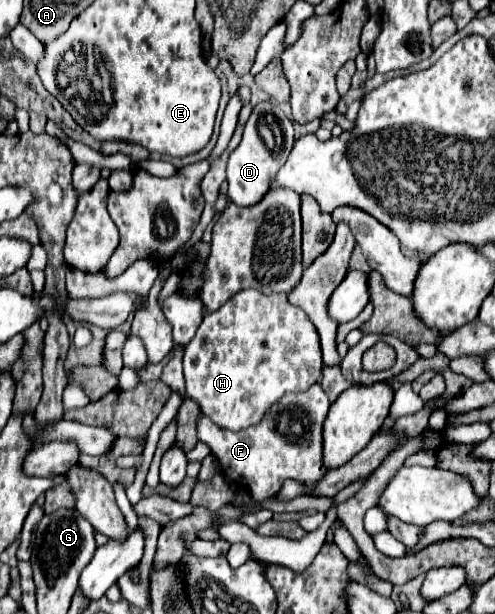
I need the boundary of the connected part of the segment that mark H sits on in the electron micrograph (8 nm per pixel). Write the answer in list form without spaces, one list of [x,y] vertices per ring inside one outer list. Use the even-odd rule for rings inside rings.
[[[254,289],[238,291],[218,311],[208,313],[198,327],[196,337],[184,349],[184,377],[186,395],[196,401],[206,417],[218,427],[240,431],[260,417],[276,403],[284,393],[306,391],[318,381],[322,371],[322,353],[318,345],[318,333],[302,309],[290,305],[284,293],[264,295]]]

